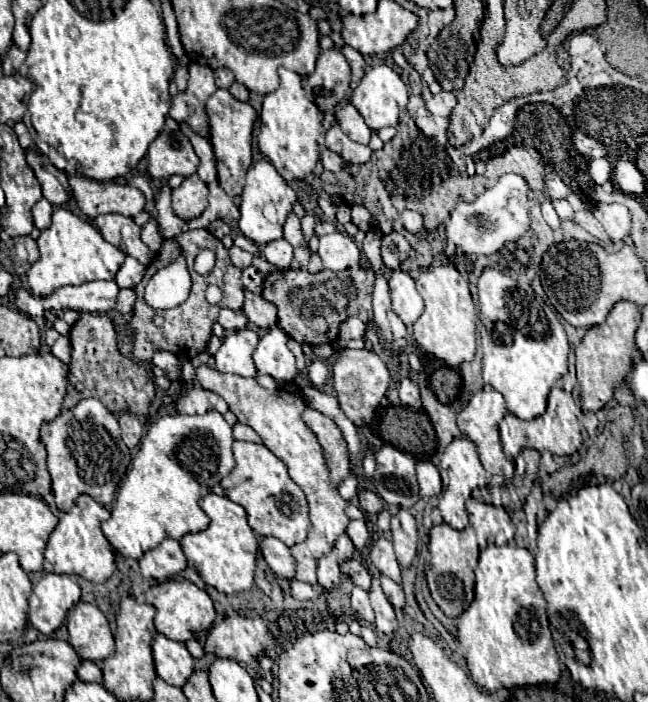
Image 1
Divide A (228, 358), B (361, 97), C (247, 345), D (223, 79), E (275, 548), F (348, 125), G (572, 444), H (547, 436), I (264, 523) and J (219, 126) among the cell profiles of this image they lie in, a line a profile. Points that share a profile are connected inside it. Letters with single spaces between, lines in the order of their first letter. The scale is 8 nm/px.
A C
B
D
E
F
G H
I
J

